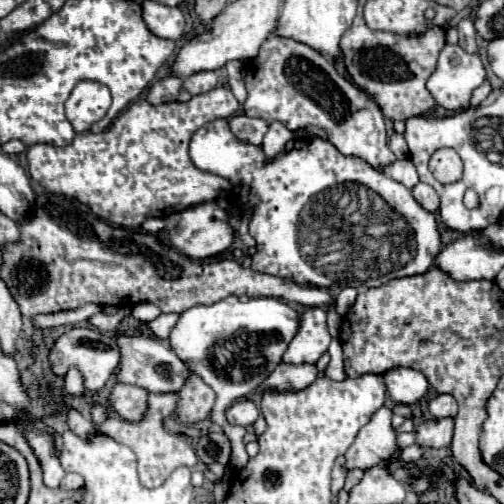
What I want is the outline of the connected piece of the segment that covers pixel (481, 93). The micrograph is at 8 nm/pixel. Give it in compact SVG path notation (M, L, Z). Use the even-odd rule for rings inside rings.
M485 77L483 85L475 89L475 93L473 93L473 97L471 97L470 105L477 107L477 105L479 105L479 103L489 95L489 93L491 93L491 81L489 81L489 77Z

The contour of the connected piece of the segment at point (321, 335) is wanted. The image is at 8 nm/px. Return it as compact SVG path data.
M309 307L301 313L301 331L285 353L285 363L315 363L329 347L331 335L327 331L327 311L323 307Z

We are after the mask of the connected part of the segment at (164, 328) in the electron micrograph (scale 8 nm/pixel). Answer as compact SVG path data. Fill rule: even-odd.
M161 313L157 319L153 319L153 321L147 323L147 325L149 325L149 329L155 333L155 337L167 339L177 321L179 321L179 315L177 315L177 313L169 313L169 315Z

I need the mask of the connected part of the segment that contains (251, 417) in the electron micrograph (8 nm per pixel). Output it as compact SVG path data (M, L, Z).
M239 399L239 401L235 401L225 411L225 415L227 415L227 421L229 423L235 423L235 425L251 425L259 417L259 409L257 409L255 401L251 401L251 399Z

